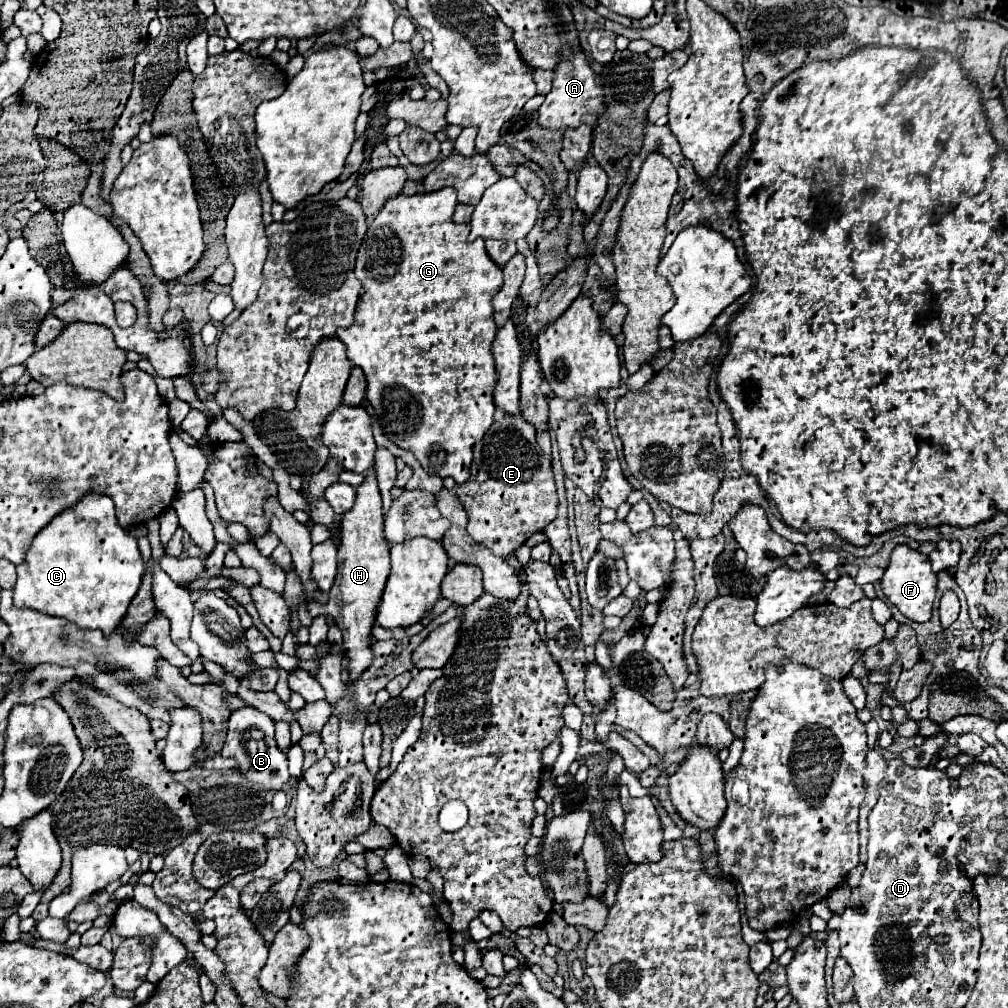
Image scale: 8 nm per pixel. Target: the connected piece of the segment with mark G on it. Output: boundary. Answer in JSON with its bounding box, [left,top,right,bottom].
[338,188,504,484]

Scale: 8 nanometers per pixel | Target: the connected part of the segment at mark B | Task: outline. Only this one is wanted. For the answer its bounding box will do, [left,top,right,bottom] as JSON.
[222,706,288,790]

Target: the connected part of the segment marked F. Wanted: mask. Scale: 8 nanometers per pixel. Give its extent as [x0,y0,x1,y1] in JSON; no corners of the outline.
[882,546,938,622]

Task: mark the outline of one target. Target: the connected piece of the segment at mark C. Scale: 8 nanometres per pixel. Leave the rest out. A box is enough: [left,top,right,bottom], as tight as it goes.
[14,492,146,634]

